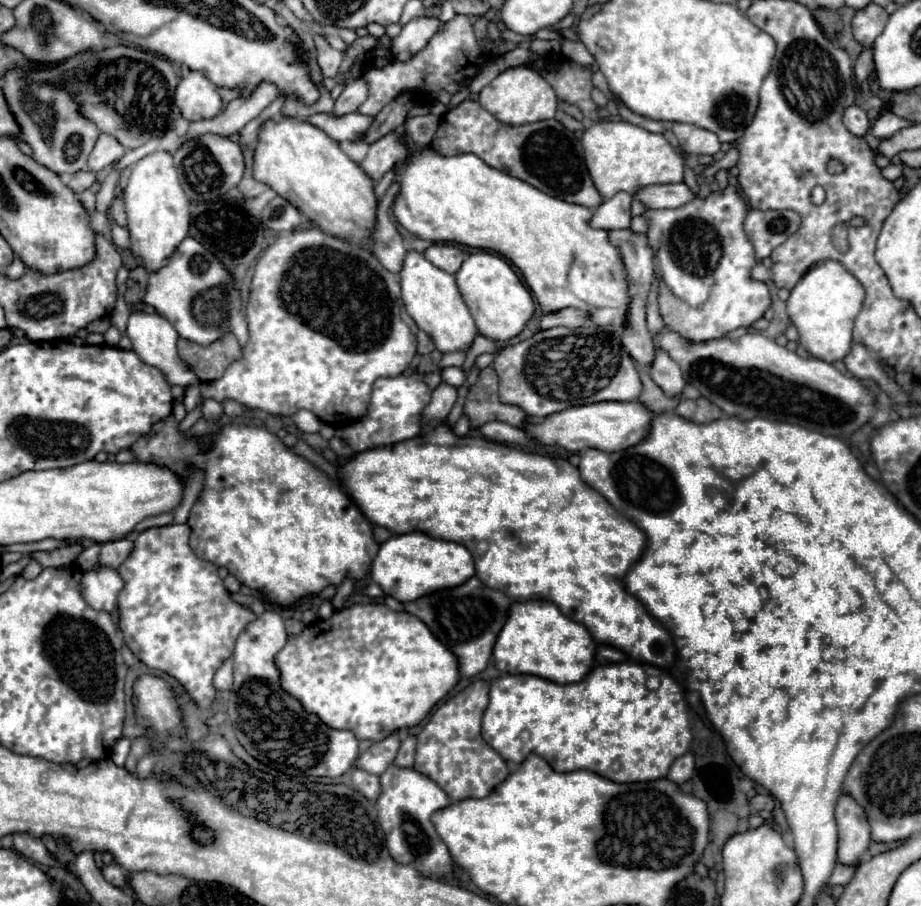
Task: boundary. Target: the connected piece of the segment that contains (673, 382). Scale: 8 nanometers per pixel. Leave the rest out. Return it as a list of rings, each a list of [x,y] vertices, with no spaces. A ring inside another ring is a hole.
[[[660,347],[654,349],[654,359],[646,367],[646,371],[650,373],[650,377],[654,379],[654,383],[668,397],[680,397],[680,391],[686,385],[686,381],[682,377],[682,371],[680,371],[678,363],[674,359],[670,359],[670,355],[664,349],[660,349]]]

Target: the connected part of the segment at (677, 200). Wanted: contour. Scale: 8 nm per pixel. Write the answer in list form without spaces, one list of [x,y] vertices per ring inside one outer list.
[[[684,183],[648,185],[648,187],[642,187],[640,191],[634,193],[634,199],[644,203],[650,209],[674,209],[674,207],[688,203],[694,197],[696,195]]]

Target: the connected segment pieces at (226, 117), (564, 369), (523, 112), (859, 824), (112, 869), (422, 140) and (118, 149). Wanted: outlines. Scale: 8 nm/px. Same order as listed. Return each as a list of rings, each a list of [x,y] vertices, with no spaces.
[[[262,81],[256,89],[250,93],[244,91],[238,99],[230,101],[228,107],[218,113],[212,119],[190,123],[190,129],[186,133],[188,137],[198,137],[200,133],[218,133],[218,135],[234,135],[238,133],[248,121],[258,117],[274,99],[278,99],[282,93],[274,83]]]
[[[594,323],[578,329],[554,327],[502,349],[498,349],[488,337],[476,335],[474,345],[468,351],[466,365],[472,367],[480,353],[492,351],[500,351],[492,363],[500,377],[500,401],[516,405],[536,419],[574,405],[598,401],[636,401],[642,391],[640,375],[628,351],[616,341],[612,331]]]
[[[520,65],[502,71],[496,79],[492,79],[482,91],[480,91],[480,105],[488,109],[500,123],[504,125],[528,125],[544,119],[552,119],[558,109],[558,99],[554,89],[536,73],[534,69]]]
[[[846,793],[840,795],[836,805],[836,823],[838,823],[838,863],[858,865],[862,853],[870,845],[870,829],[864,817],[864,809],[852,801]]]
[[[108,863],[108,865],[104,865],[102,869],[102,875],[104,875],[104,879],[108,881],[108,883],[112,883],[112,885],[116,885],[116,887],[124,887],[124,869],[120,867],[120,865],[116,865],[116,863]]]
[[[432,113],[422,115],[422,117],[412,117],[406,121],[406,135],[418,145],[418,147],[428,147],[436,129],[438,129],[440,119]]]
[[[102,133],[96,141],[94,151],[88,157],[88,169],[96,173],[96,171],[112,165],[114,161],[118,161],[124,153],[126,153],[126,149],[112,135]]]

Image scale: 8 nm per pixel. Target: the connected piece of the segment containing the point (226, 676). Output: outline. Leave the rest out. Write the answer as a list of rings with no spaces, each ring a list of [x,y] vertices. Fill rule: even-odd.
[[[224,659],[224,663],[218,667],[216,675],[214,675],[214,687],[224,691],[232,687],[232,659]]]

